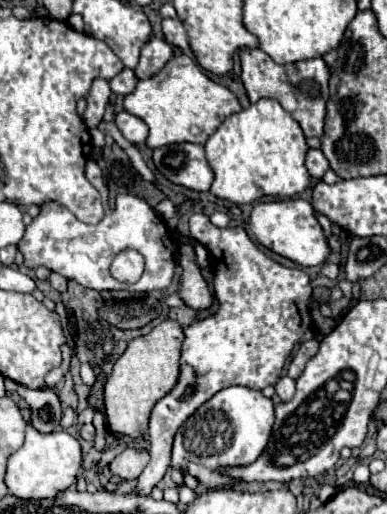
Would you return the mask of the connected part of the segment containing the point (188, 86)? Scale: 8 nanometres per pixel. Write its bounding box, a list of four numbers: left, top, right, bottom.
[124,54,242,148]

